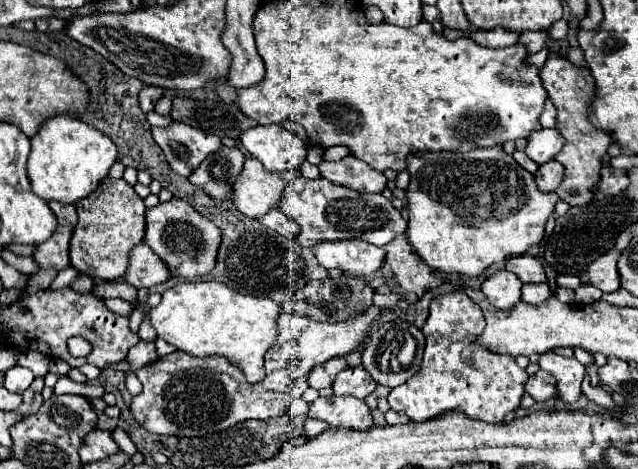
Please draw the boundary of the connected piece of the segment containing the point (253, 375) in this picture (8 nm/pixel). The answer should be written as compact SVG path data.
M192 281L176 283L164 291L160 305L150 311L150 321L156 335L180 351L196 357L226 357L244 371L250 383L260 383L264 379L264 355L278 339L280 313L282 305L270 297L240 295L216 281Z

